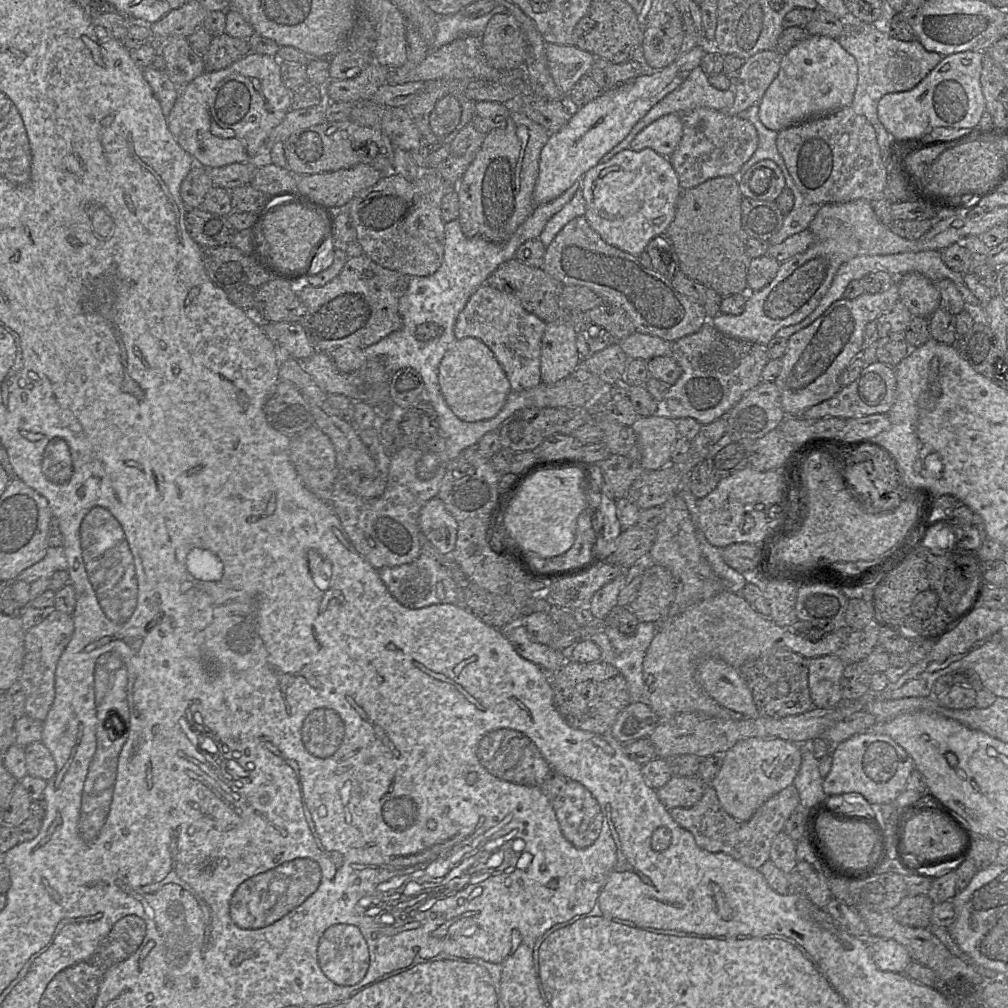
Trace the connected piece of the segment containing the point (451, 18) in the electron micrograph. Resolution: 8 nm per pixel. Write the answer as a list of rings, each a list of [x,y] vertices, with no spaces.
[[[497,5],[489,13],[476,18],[465,16],[461,12],[440,16],[432,49],[438,49],[467,35],[481,36],[490,19],[498,13],[507,13],[506,8]]]

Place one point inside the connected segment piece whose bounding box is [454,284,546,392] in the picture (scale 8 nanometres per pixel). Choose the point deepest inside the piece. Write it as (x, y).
(498, 319)

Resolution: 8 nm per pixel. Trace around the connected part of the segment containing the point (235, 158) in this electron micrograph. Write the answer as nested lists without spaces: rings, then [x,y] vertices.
[[[250,52],[229,67],[216,72],[204,72],[185,87],[181,88],[174,106],[167,116],[167,126],[176,142],[192,157],[195,164],[206,169],[222,167],[233,163],[266,160],[262,159],[264,141],[267,139],[270,132],[282,122],[288,111],[291,109],[291,103],[292,91],[289,90],[282,81],[280,73],[280,61],[277,59],[277,57]]]

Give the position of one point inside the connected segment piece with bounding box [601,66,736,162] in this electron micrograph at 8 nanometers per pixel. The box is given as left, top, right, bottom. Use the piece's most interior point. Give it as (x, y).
(696, 91)

